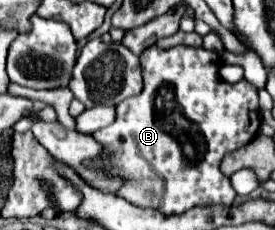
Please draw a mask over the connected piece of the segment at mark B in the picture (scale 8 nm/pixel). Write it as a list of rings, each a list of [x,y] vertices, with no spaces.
[[[151,46],[139,60],[143,68],[141,94],[119,102],[115,122],[93,134],[93,138],[105,146],[105,158],[97,164],[113,168],[125,180],[125,186],[117,196],[127,198],[141,208],[157,208],[163,214],[183,214],[199,204],[231,204],[235,190],[219,166],[225,154],[249,144],[259,132],[257,90],[247,80],[233,86],[221,82],[221,78],[217,78],[221,58],[203,46],[173,46],[169,50]]]

